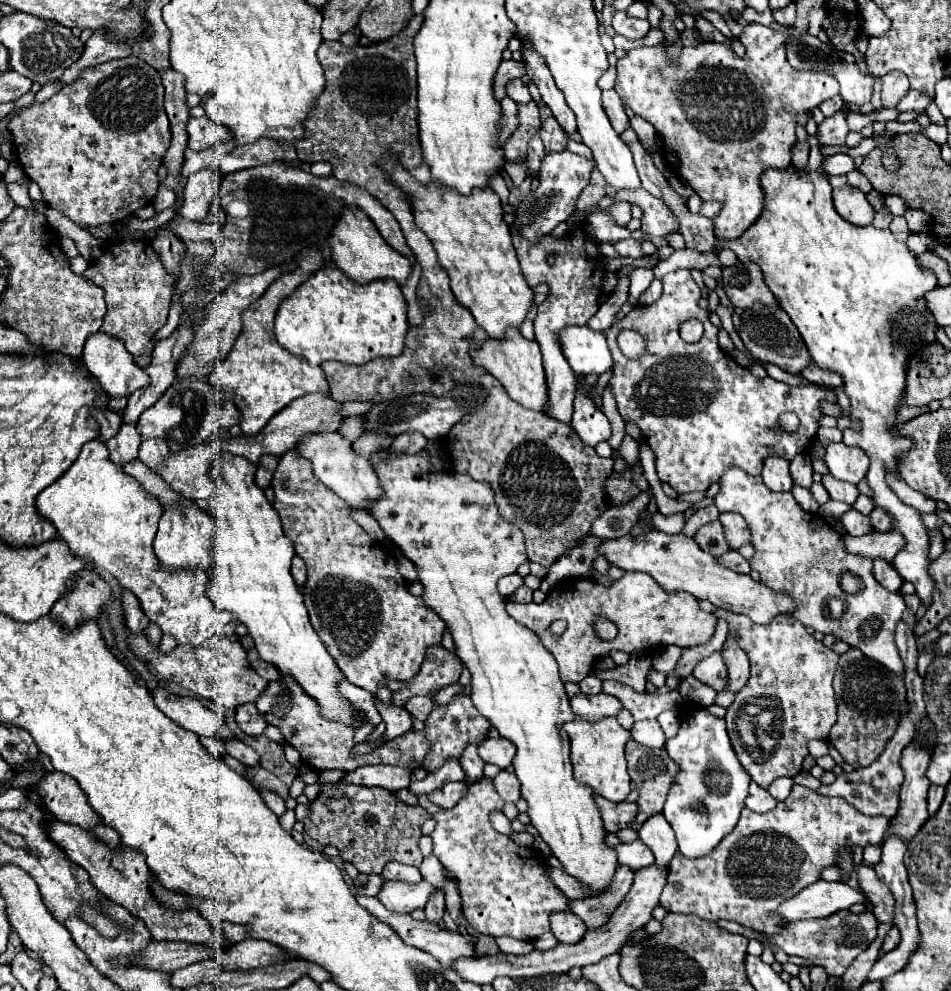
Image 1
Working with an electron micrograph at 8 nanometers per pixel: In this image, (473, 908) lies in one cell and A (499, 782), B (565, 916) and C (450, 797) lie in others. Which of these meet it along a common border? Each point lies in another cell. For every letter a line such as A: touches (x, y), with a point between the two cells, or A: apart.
A: touches (497, 791)
B: touches (552, 912)
C: touches (459, 799)

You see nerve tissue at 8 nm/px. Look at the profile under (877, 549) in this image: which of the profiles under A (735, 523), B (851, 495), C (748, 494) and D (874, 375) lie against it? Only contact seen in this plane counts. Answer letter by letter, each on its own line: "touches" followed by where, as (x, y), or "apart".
A: apart
B: apart
C: touches (855, 553)
D: touches (904, 544)

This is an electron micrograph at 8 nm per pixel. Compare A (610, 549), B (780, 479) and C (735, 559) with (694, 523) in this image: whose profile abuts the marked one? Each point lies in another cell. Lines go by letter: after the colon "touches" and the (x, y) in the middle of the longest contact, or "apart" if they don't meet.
A: touches (686, 536)
B: apart
C: apart

